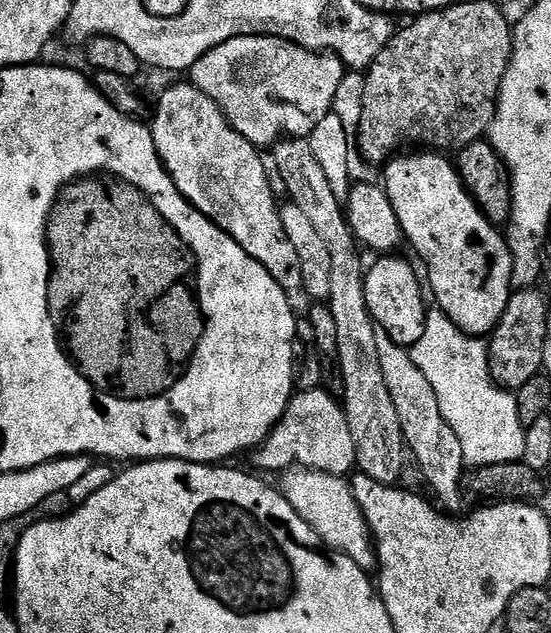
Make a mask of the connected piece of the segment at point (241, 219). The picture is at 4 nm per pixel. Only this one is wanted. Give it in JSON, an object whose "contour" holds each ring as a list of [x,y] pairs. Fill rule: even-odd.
{"contour":[[[191,83],[176,85],[173,89],[166,90],[160,101],[155,102],[155,106],[156,118],[151,127],[152,138],[158,155],[172,176],[178,191],[191,205],[200,207],[203,206],[203,201],[208,201],[207,208],[218,218],[225,233],[229,233],[258,263],[265,265],[272,273],[272,278],[285,291],[299,290],[303,283],[303,275],[298,268],[299,257],[284,233],[281,210],[278,208],[275,195],[272,194],[272,185],[268,182],[268,169],[260,158],[261,150],[251,145],[229,123],[214,99],[207,97]]]}

